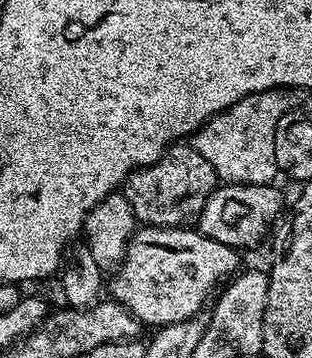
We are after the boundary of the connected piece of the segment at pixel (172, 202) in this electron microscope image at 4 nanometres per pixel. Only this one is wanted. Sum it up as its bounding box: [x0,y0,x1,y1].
[122,141,219,228]

